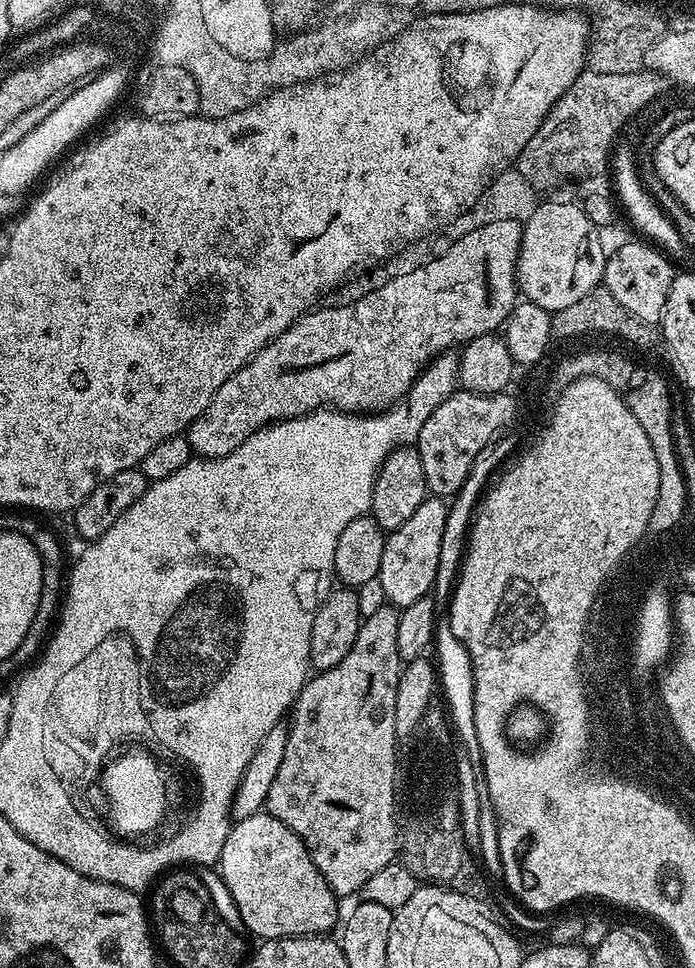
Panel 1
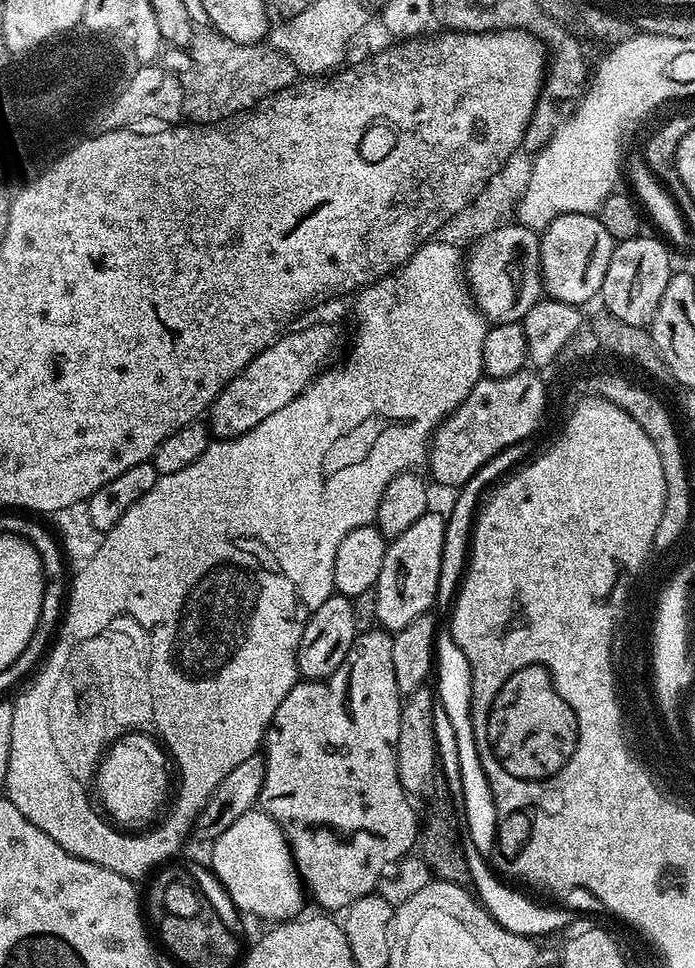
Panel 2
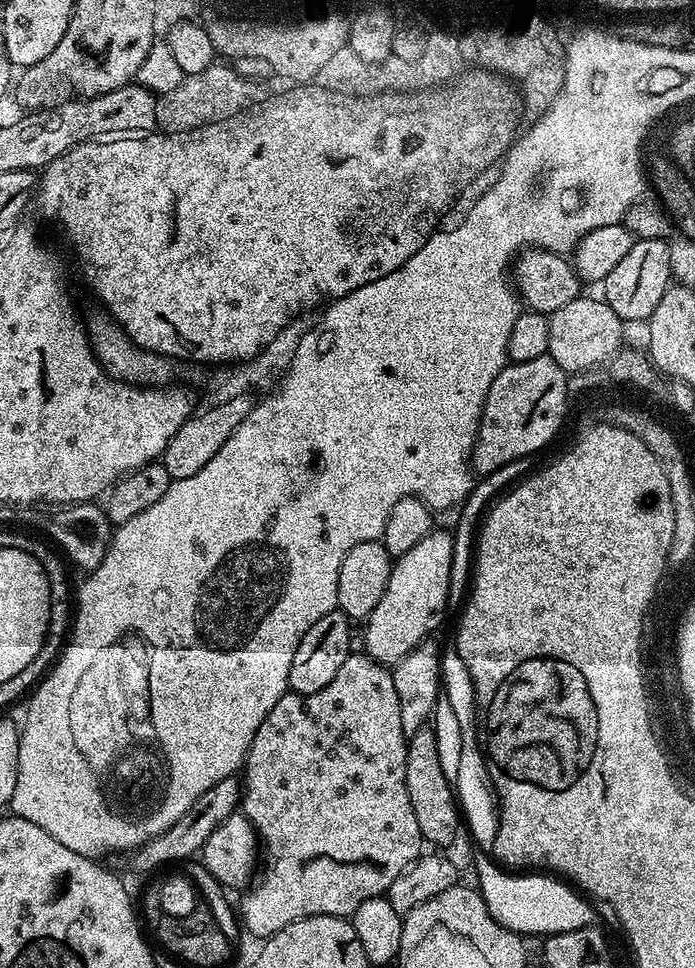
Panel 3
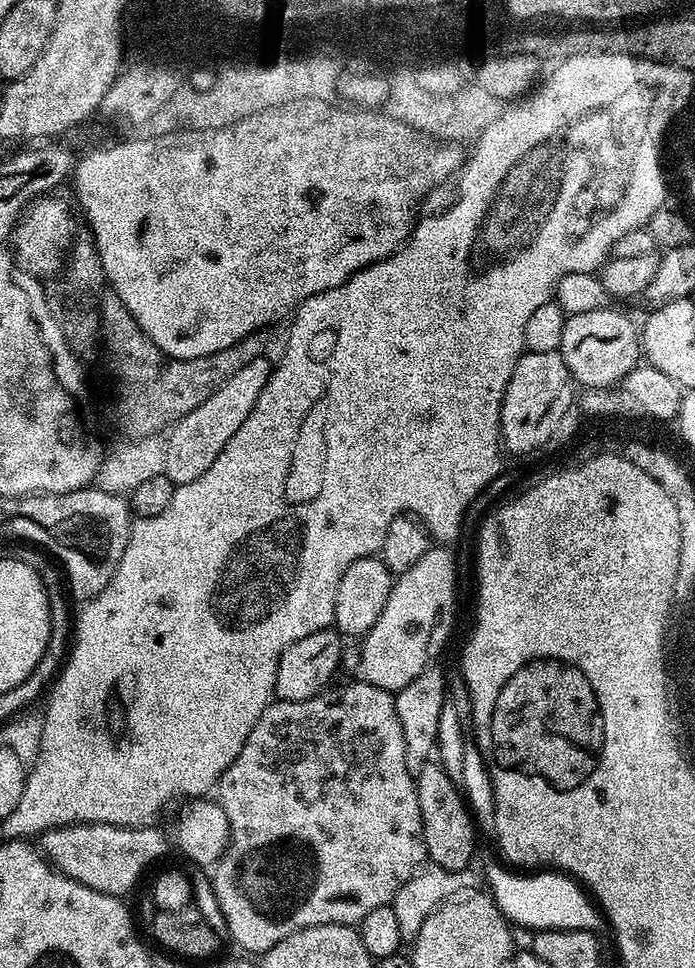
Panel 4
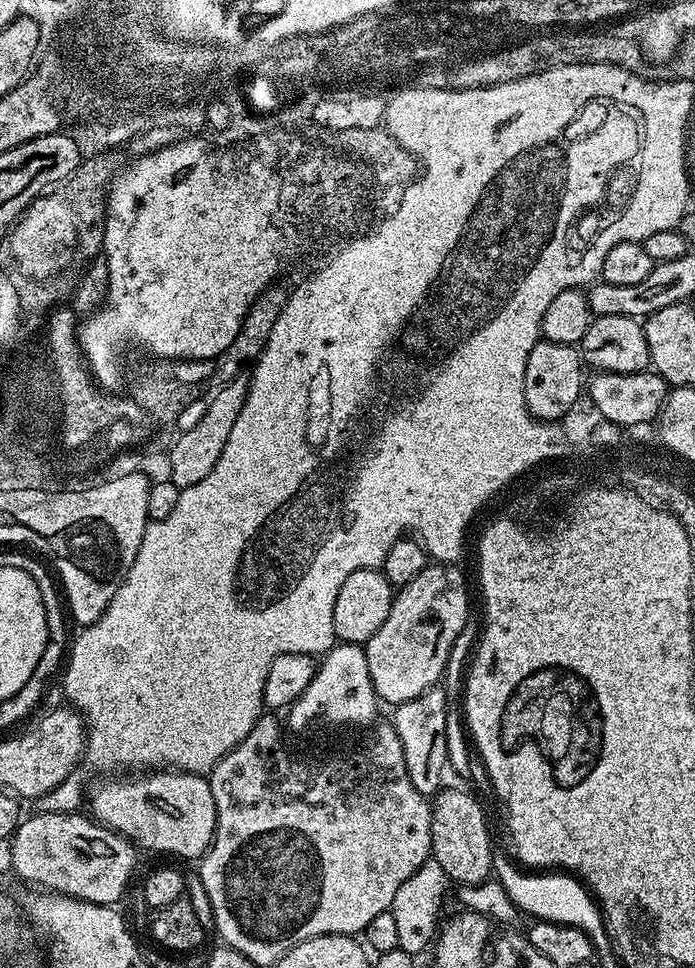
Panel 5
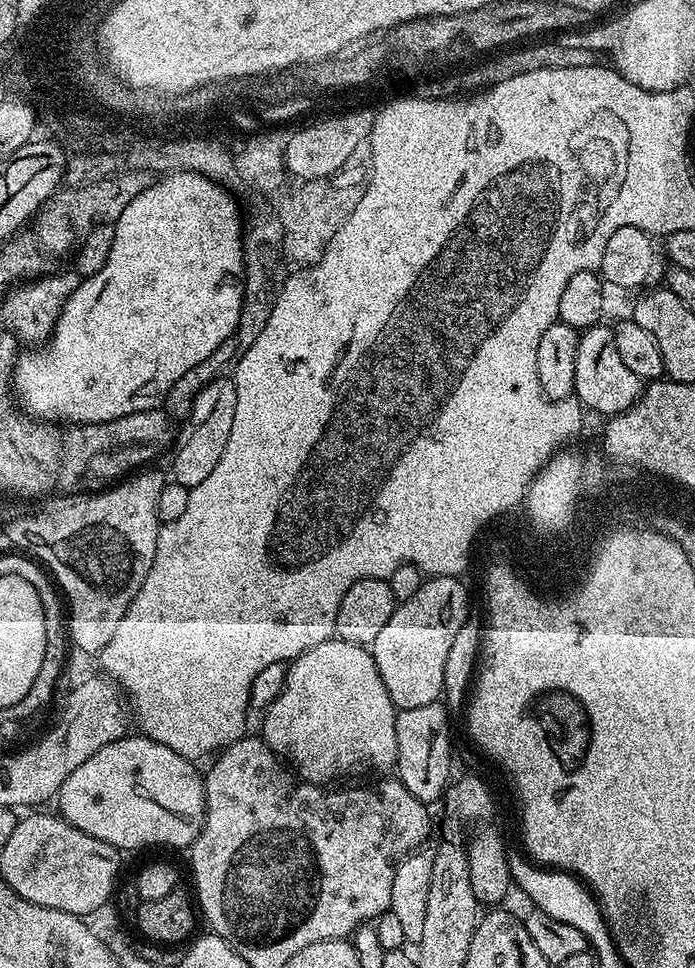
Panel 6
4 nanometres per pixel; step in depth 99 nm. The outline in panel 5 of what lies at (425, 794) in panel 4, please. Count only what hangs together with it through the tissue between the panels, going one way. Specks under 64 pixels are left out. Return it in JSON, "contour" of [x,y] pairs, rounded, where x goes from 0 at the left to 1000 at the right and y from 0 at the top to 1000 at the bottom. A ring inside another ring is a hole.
{"contour":[[[635,813],[620,827],[622,832],[622,883],[636,895],[652,914],[691,913],[709,904],[708,864],[702,861],[702,847],[696,835],[673,818],[662,814]]]}

